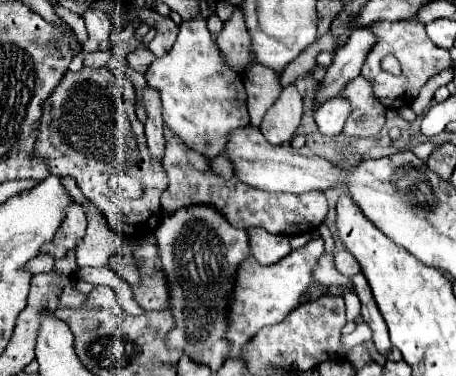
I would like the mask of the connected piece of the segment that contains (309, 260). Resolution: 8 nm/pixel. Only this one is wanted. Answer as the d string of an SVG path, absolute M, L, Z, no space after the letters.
M317 237L307 245L303 245L301 249L291 251L287 257L283 257L273 265L259 265L253 257L247 257L237 267L233 301L229 303L227 309L227 323L229 323L227 339L232 343L229 359L238 357L245 341L249 341L259 329L281 323L299 305L301 295L307 293L309 287L317 283L311 273L321 253L323 253L323 239Z

